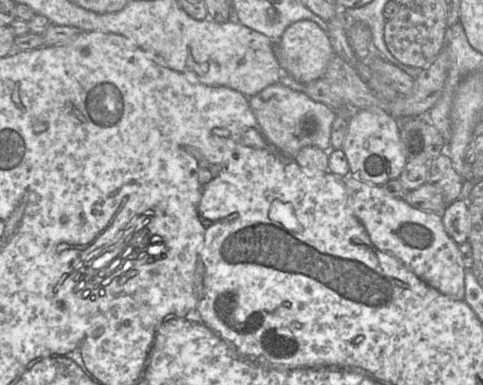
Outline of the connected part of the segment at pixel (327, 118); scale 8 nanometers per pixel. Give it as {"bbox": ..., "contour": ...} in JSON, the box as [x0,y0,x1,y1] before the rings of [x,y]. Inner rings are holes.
{"bbox":[248,82,337,156],"contour":[[[280,82],[267,86],[248,98],[264,137],[282,153],[294,156],[306,146],[315,146],[324,151],[332,149],[331,126],[337,112],[327,105],[314,101],[305,92],[292,90]]]}

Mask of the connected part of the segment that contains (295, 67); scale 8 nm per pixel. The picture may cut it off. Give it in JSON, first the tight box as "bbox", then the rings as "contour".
{"bbox":[273,20,335,84],"contour":[[[299,20],[289,25],[278,41],[273,41],[273,52],[281,71],[297,82],[307,84],[323,76],[335,55],[328,34],[311,20]]]}

